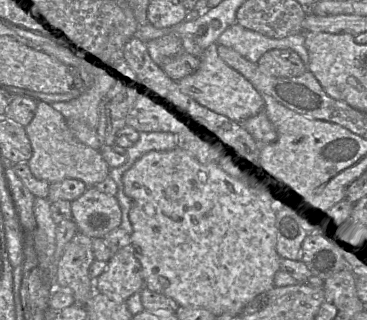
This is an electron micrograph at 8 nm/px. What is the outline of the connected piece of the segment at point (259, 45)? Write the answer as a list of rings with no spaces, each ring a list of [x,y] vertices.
[[[235,22],[220,35],[217,45],[231,48],[253,63],[258,63],[263,54],[269,50],[292,49],[298,53],[308,68],[309,55],[305,47],[304,32],[284,38],[272,38],[246,29]]]

